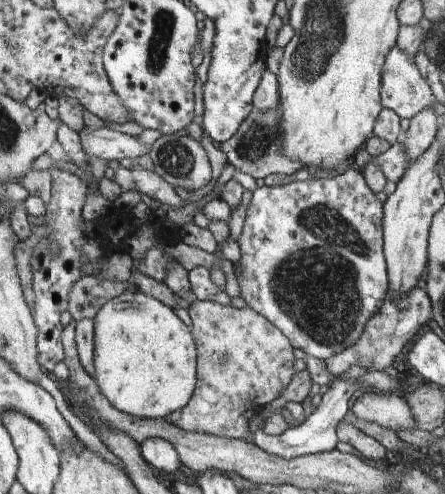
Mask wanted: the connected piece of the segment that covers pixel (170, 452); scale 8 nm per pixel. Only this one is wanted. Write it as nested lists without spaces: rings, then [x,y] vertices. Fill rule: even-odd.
[[[150,438],[140,445],[141,456],[161,477],[171,477],[181,468],[177,450],[169,441]]]

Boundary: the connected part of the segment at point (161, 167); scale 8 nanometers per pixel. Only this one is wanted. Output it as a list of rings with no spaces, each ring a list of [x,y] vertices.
[[[176,134],[163,135],[151,145],[149,154],[154,163],[153,172],[171,186],[190,192],[198,191],[206,186],[212,178],[212,166],[210,165],[206,150],[204,150],[200,143],[188,136],[176,136]]]

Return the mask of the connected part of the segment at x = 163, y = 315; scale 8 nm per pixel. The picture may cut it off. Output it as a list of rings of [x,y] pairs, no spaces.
[[[143,290],[125,291],[105,303],[92,320],[94,380],[113,408],[132,417],[155,420],[166,418],[189,404],[197,385],[196,342],[172,308],[150,298]]]

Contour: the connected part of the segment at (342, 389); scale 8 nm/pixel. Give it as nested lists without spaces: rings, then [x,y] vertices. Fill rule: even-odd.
[[[357,365],[348,373],[338,376],[337,380],[331,385],[330,390],[321,396],[321,402],[315,408],[315,411],[308,411],[307,417],[300,426],[288,428],[280,435],[266,435],[261,428],[255,433],[254,442],[261,450],[270,455],[289,460],[309,453],[320,453],[323,451],[333,450],[338,441],[336,428],[348,412],[348,401],[357,389],[360,389],[355,382],[360,376],[365,374],[366,370]]]

